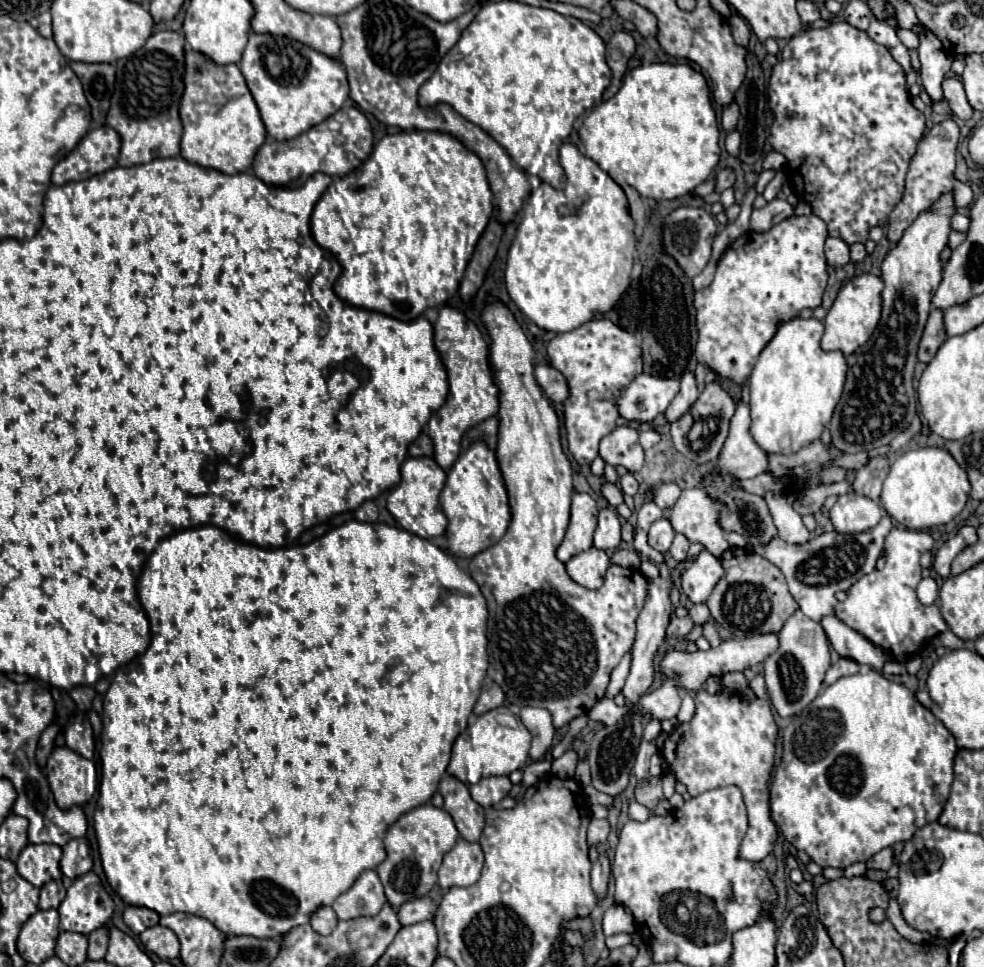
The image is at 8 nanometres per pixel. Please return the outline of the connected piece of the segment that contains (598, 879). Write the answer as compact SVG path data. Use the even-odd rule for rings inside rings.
M600 852L598 860L592 862L592 890L596 892L598 898L606 894L608 878L610 878L610 860L606 852Z

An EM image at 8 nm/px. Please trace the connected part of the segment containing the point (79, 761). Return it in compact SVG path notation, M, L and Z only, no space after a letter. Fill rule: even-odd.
M56 746L46 762L46 776L62 810L87 803L98 789L95 763L66 746Z

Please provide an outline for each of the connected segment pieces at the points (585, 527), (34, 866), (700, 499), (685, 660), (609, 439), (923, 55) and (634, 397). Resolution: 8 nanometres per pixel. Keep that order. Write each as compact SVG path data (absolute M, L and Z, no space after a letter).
M574 492L572 494L572 516L570 526L566 530L566 536L562 544L558 546L558 560L568 562L574 554L580 554L582 550L588 550L592 546L592 536L596 530L596 516L598 508L592 496Z
M28 844L16 860L18 874L32 886L42 888L46 882L62 878L60 858L62 848L56 844Z
M702 488L682 490L682 496L672 506L670 524L690 542L700 542L716 558L728 550L724 532L718 526L720 504L710 500Z
M760 634L760 636L750 636L744 640L724 640L720 646L710 648L706 652L702 652L702 650L696 650L696 652L670 650L670 652L666 652L666 656L660 662L660 674L664 678L672 678L676 682L676 686L680 686L684 690L698 692L710 676L724 676L728 672L744 672L746 668L760 664L776 648L778 648L776 634Z
M630 424L616 426L600 442L600 456L612 466L624 466L628 472L640 472L644 450L638 442L638 428Z
M928 30L920 32L920 78L922 78L922 86L928 92L932 102L940 102L944 100L942 94L942 80L946 78L952 60L944 54L942 44L938 42L938 38L934 38L934 34L930 34Z
M640 374L618 398L620 416L628 422L652 422L680 390L680 380Z

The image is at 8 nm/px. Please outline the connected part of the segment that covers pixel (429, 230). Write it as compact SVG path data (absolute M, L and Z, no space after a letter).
M398 132L394 136L384 136L374 146L374 152L370 154L370 158L358 170L354 170L348 176L336 178L330 184L330 188L322 194L322 198L318 200L318 204L312 212L310 226L312 226L314 240L324 250L330 250L342 266L342 274L340 274L338 282L334 284L334 290L344 302L364 308L364 310L374 310L374 312L386 314L386 316L402 320L402 322L414 322L416 318L420 318L426 312L426 308L440 308L456 294L460 280L464 276L464 270L472 258L474 246L476 246L478 238L482 236L490 216L492 216L492 192L490 192L490 186L486 180L486 170L484 170L482 160L472 150L468 150L458 138L454 138L452 134L446 134L446 132Z

